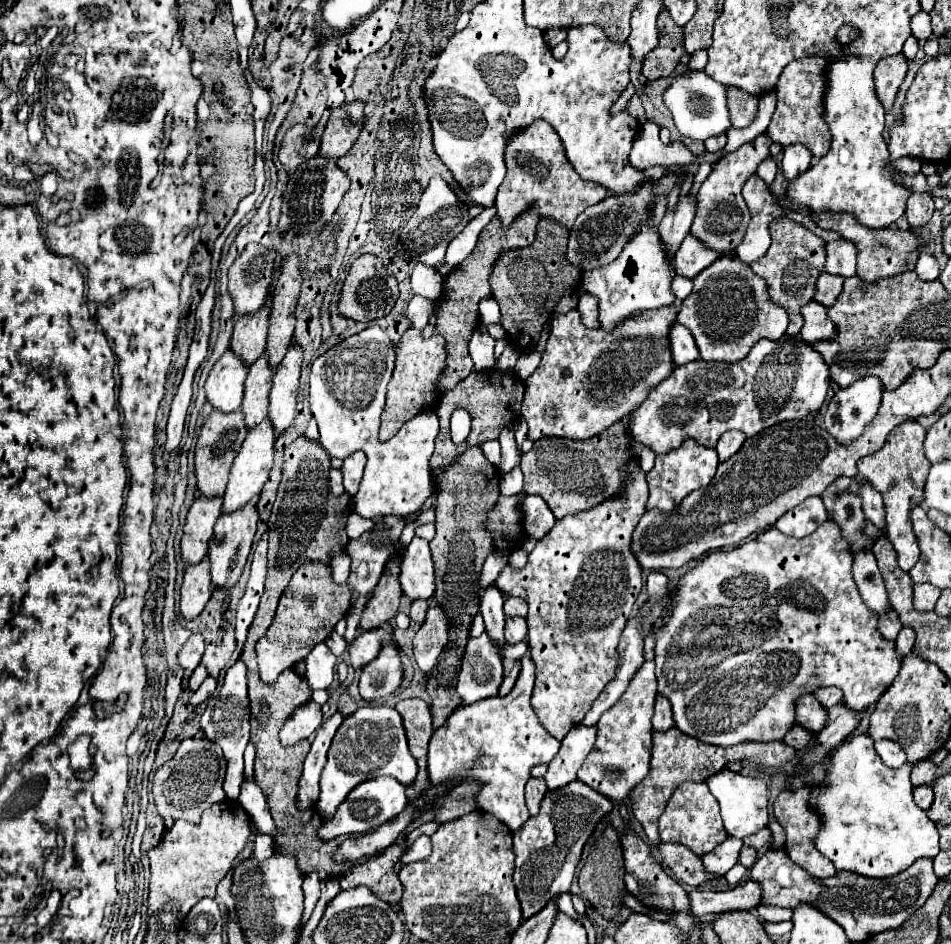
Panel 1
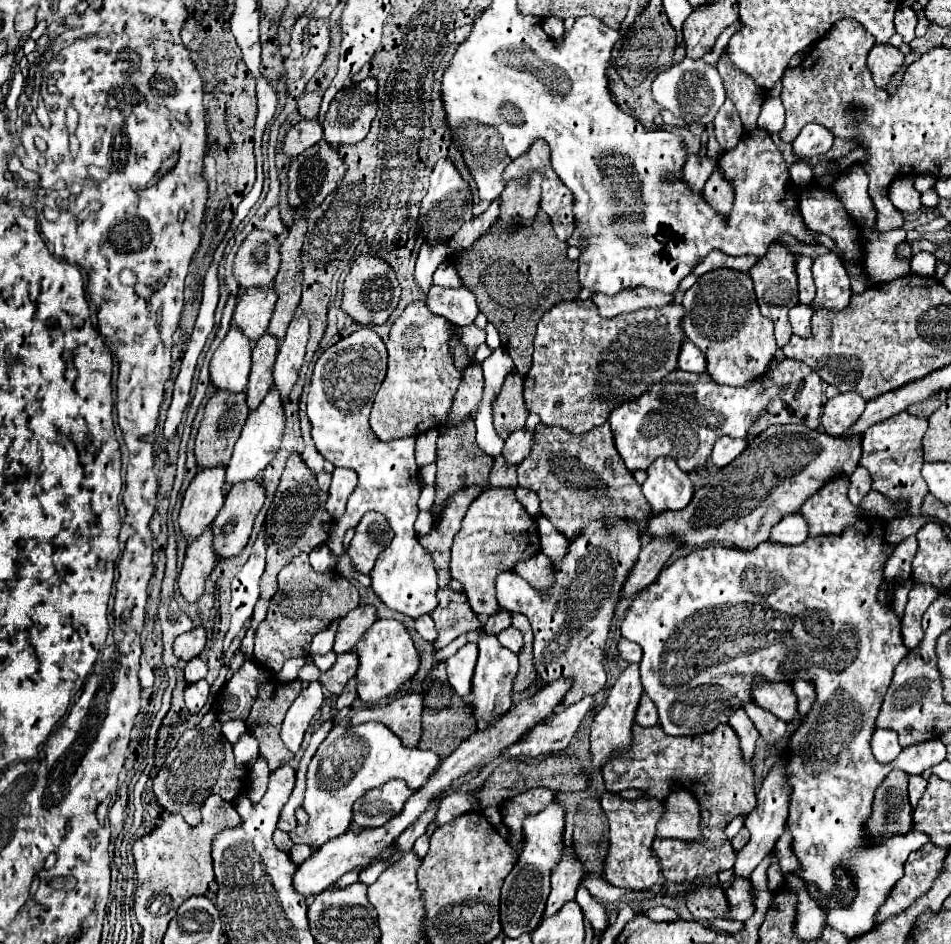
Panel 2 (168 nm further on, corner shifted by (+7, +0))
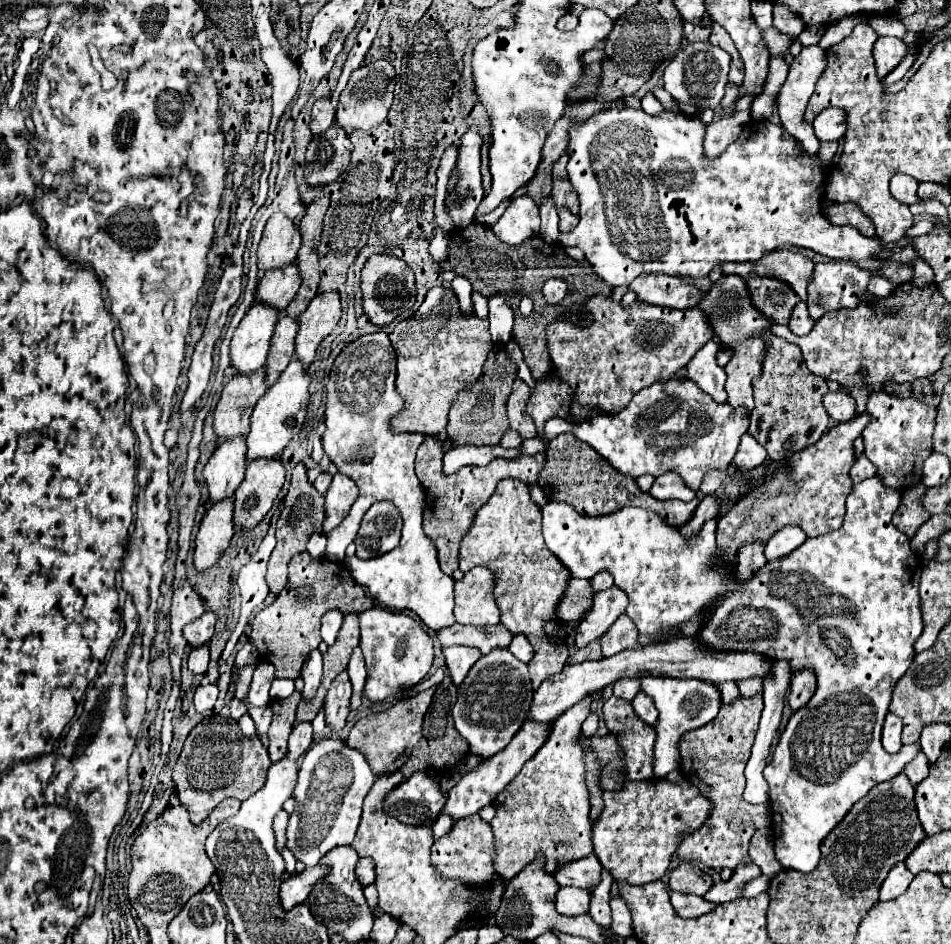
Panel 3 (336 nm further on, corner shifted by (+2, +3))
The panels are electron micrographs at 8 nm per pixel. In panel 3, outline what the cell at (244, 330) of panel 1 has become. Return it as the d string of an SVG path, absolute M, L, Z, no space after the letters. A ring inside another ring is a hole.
M294 264L278 270L268 270L262 274L256 286L256 302L284 312L288 302L294 298L300 286L300 274Z

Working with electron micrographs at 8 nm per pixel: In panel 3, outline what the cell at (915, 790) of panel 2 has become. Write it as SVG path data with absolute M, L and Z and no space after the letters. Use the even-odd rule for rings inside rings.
M918 754L918 758L914 758L912 762L908 762L904 766L904 774L910 778L910 782L914 786L918 786L926 776L928 776L928 762L926 762L926 756L924 754Z

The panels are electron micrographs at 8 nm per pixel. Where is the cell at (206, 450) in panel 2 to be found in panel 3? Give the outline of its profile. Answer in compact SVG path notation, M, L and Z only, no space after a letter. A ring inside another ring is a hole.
M264 368L256 370L256 374L238 374L224 386L212 414L214 434L218 436L218 440L230 440L234 436L248 434L250 414L264 392Z

